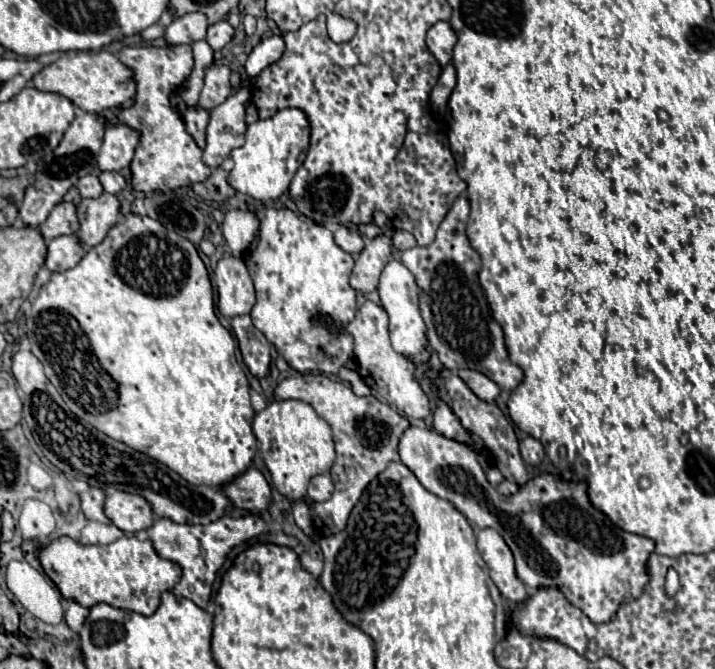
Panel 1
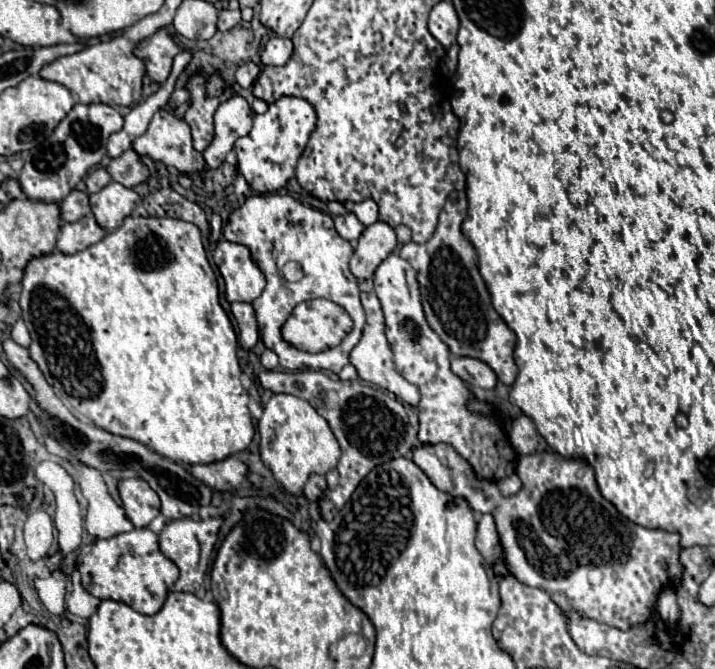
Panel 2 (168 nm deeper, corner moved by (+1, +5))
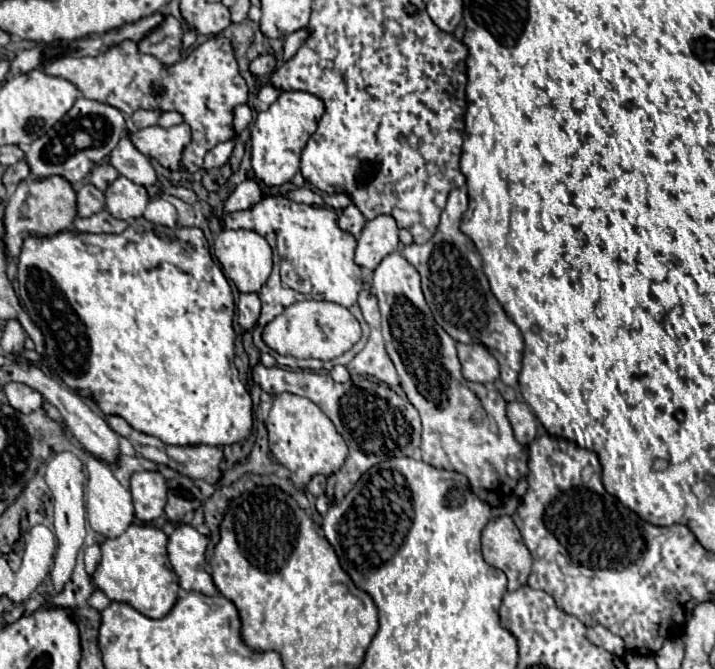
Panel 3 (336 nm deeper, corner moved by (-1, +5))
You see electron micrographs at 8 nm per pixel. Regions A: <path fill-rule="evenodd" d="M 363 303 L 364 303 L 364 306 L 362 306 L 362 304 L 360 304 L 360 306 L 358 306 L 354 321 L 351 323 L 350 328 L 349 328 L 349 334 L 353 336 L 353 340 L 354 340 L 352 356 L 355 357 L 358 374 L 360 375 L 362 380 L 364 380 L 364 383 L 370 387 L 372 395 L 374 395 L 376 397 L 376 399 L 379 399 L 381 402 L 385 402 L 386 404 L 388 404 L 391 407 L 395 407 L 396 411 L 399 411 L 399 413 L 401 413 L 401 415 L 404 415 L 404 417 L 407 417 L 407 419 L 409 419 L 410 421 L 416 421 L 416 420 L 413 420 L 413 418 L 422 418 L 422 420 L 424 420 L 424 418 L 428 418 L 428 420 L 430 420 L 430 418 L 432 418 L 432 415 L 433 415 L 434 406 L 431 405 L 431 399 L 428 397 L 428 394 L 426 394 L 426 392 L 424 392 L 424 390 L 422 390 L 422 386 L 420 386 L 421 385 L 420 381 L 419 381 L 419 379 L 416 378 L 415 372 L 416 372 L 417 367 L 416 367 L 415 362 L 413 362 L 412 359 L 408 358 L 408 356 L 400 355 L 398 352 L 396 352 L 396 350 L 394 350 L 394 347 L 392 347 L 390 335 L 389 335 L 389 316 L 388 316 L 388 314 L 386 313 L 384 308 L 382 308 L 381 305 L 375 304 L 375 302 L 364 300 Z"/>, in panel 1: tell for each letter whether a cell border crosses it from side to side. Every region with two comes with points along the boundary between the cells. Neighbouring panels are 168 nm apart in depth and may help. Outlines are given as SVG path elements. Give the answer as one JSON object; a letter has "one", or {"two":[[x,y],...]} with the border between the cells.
{"A":"one"}

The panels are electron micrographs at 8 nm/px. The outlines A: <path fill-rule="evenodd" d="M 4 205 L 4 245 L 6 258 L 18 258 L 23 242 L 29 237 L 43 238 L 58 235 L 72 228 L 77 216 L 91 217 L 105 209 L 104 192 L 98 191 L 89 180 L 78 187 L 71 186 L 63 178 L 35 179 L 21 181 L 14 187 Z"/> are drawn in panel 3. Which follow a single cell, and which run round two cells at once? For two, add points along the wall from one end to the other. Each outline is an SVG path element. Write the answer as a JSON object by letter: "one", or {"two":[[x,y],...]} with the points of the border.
{"A":{"two":[[76,187],[75,204],[77,215]]}}

